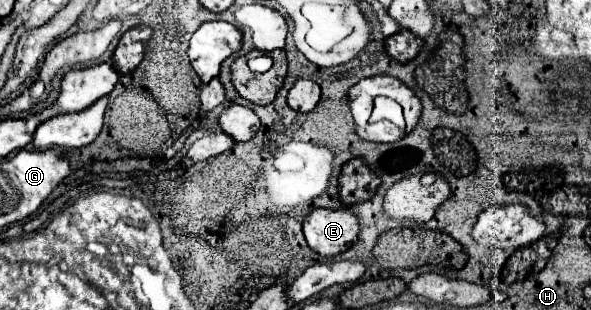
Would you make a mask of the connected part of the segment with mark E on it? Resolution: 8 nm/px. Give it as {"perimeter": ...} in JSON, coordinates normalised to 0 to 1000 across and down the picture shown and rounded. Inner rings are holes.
{"perimeter":[[[528,674],[514,713],[514,758],[528,810],[545,829],[565,829],[602,777],[606,719],[592,674]]]}

